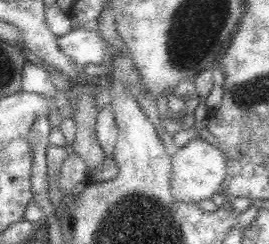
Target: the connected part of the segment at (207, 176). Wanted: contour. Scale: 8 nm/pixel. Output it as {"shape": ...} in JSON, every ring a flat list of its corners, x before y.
{"shape":[[193,139,188,145,180,148,172,155,172,175,170,192,178,203,199,203,211,199,218,193,219,187,226,176,225,157,215,145,210,145,205,139]]}

